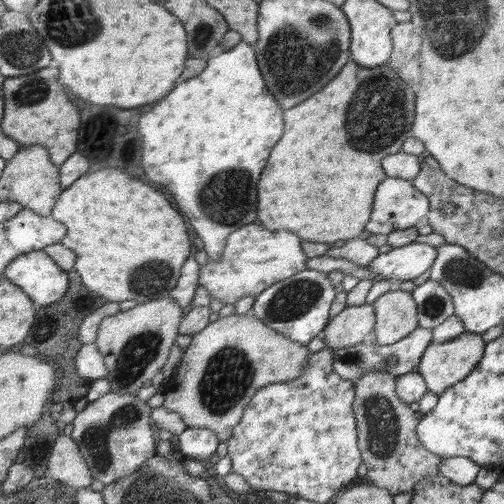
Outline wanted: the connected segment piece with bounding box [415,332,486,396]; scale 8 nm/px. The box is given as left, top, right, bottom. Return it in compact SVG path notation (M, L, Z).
M464 332L448 342L432 342L421 356L415 371L422 375L427 391L440 396L449 387L464 380L476 368L476 365L481 362L485 344L481 334L469 332Z

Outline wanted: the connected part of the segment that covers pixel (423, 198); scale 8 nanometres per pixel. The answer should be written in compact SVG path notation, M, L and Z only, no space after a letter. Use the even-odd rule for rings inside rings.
M386 177L386 184L378 189L378 204L373 204L374 220L366 225L366 232L370 234L387 234L391 232L412 228L418 224L422 216L430 211L430 200L412 181L402 178Z

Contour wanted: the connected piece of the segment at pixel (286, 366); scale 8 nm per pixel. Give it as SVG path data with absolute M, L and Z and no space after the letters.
M236 314L219 318L208 323L200 332L193 334L192 341L180 362L174 376L175 391L164 391L164 408L177 412L188 427L209 428L216 433L220 441L231 438L234 427L241 421L243 410L257 390L270 384L297 379L309 363L307 345L290 340L282 333L271 329L269 325L251 314Z

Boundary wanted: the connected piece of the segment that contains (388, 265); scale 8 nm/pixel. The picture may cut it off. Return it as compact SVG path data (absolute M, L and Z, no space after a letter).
M414 241L379 254L367 267L384 280L398 285L424 274L433 265L436 255L436 247Z

